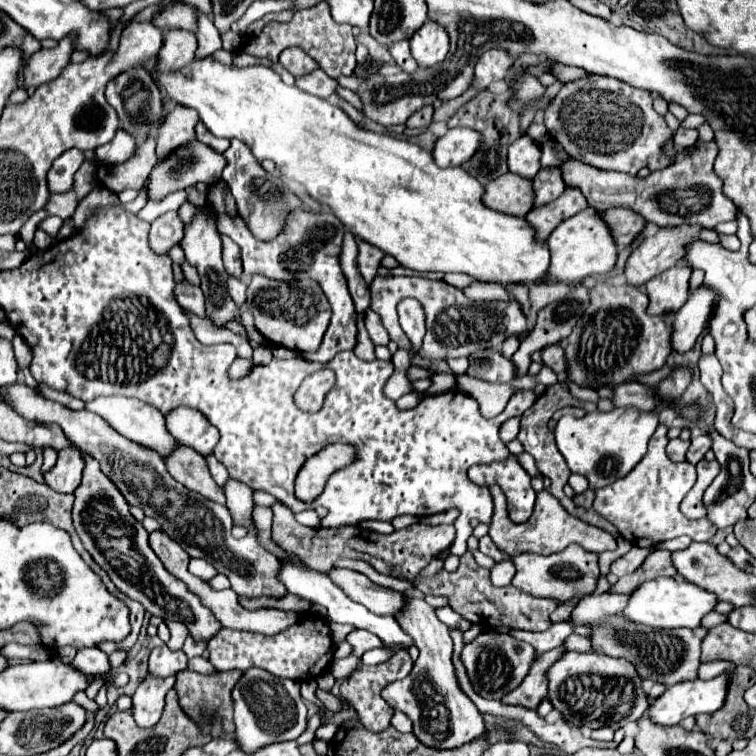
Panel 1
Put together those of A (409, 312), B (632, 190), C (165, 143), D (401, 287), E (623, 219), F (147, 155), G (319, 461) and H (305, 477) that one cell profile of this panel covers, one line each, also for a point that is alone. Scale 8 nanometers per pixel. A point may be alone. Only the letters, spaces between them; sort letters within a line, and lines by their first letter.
A
B
C
D
E
F
G H

